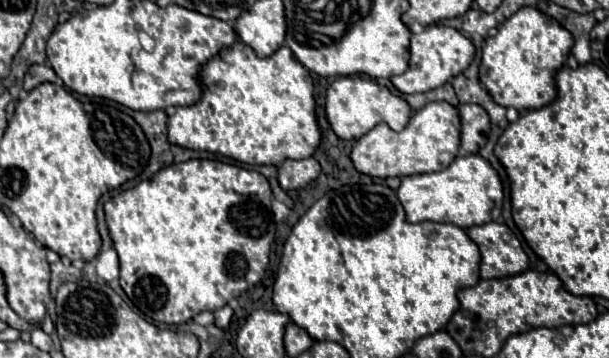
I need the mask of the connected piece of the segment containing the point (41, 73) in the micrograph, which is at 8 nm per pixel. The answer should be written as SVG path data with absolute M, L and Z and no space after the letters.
M32 65L28 69L26 77L24 77L24 89L30 91L30 89L34 89L40 83L46 83L46 81L54 83L56 79L58 79L58 75L54 73L54 69L50 65Z

